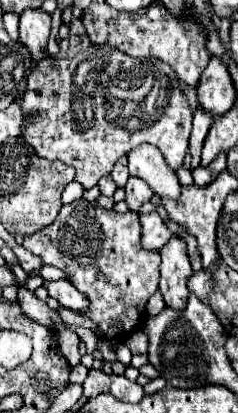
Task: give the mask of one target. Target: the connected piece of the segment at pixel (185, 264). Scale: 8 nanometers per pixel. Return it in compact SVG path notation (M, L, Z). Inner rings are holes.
M173 237L163 249L161 249L161 281L159 291L163 293L165 307L171 307L175 311L183 311L187 307L187 281L193 275L187 247L179 237Z

